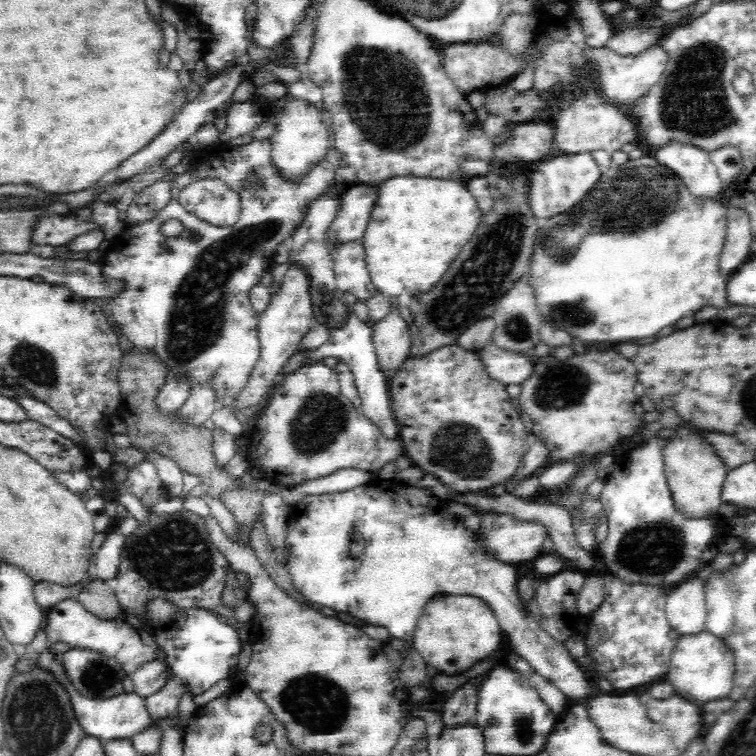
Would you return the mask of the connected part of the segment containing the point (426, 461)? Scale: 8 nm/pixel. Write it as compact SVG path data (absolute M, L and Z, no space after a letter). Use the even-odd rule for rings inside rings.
M454 343L453 345L443 346L441 349L433 350L432 353L424 357L409 356L399 366L397 373L389 380L389 393L391 398L391 409L395 416L395 421L399 426L399 440L404 447L406 458L412 460L412 464L419 467L425 475L438 477L440 483L444 484L455 494L472 492L488 492L495 485L505 483L517 473L522 458L526 451L531 447L532 435L526 432L526 428L520 419L521 403L518 398L511 398L506 391L506 386L496 379L490 377L480 356L480 351L469 351Z

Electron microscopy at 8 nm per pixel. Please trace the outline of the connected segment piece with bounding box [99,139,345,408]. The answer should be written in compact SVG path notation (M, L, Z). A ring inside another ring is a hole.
M250 140L246 145L241 147L232 148L230 146L224 146L220 151L206 151L208 156L194 166L191 166L186 172L179 174L171 182L171 199L168 201L168 204L159 210L154 218L142 222L136 226L126 226L123 231L116 236L116 238L103 248L102 258L100 260L101 266L104 268L104 273L108 275L111 279L122 279L126 283L126 288L122 290L121 293L118 293L116 297L113 297L113 300L106 305L103 305L101 308L104 312L104 318L110 323L112 328L119 327L123 334L126 335L129 342L132 343L134 347L148 347L148 350L154 351L165 362L166 367L168 367L168 374L172 373L174 375L190 375L190 384L197 385L200 383L212 383L214 387L214 397L216 397L216 402L218 408L230 406L231 400L235 397L236 391L239 391L243 384L247 381L250 376L251 370L254 368L255 362L259 357L259 340L258 340L258 329L257 329L257 320L259 313L254 310L251 300L249 299L250 289L255 285L260 283L260 278L265 271L270 268L272 259L274 259L274 250L277 249L277 246L281 243L287 242L287 239L292 236L294 230L297 229L298 225L302 224L302 221L305 220L306 213L309 210L309 204L312 200L322 197L322 194L329 193L333 189L344 189L345 183L338 182L337 178L334 177L334 167L329 161L321 160L317 165L314 165L312 169L309 169L308 172L304 174L304 177L297 181L296 184L287 184L287 181L284 181L282 177L279 176L277 166L271 160L271 144L270 141L263 140ZM256 173L258 175L258 190L252 194L251 192L246 192L241 186L241 182L250 174ZM204 178L217 178L222 180L224 184L234 192L237 192L240 197L240 212L236 224L232 226L214 226L200 220L200 218L194 216L192 213L189 213L180 203L179 203L179 194L180 191L188 184L196 182L196 180L202 180ZM166 220L179 220L182 223L183 231L175 237L164 238L160 234L160 226L166 222ZM192 232L198 236L198 239L194 241L192 239Z

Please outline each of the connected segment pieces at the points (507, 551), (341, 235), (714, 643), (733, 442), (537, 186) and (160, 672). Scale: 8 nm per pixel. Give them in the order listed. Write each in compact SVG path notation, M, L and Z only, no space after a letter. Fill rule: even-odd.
M484 513L480 514L481 527L486 534L486 542L489 543L489 550L497 555L502 562L526 564L526 560L535 560L542 555L544 541L549 537L545 524L540 521L520 521L509 514Z
M352 184L340 196L336 218L328 227L330 246L362 239L370 222L374 202L378 198L377 185Z
M704 630L690 637L679 637L664 680L672 684L675 694L701 706L710 700L729 696L734 682L734 663L734 655L728 645L721 638Z
M702 430L702 434L721 455L728 470L735 470L735 468L743 466L744 463L752 461L753 450L744 446L738 439L725 434L705 432L704 430Z
M590 151L578 153L559 152L534 164L529 178L530 208L534 210L536 218L552 218L556 214L568 212L574 208L594 185L598 183L603 174Z
M158 658L142 665L140 669L129 675L134 685L133 692L148 698L158 692L170 680L169 665Z

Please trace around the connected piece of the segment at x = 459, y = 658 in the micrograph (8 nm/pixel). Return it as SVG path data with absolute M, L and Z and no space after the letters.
M437 595L426 604L422 615L418 617L411 648L416 649L427 664L434 666L440 674L456 676L456 674L462 674L464 670L472 668L478 660L486 660L490 654L494 656L498 652L502 652L504 650L502 631L494 612L480 598L475 596Z

